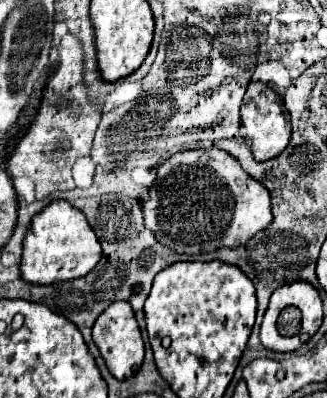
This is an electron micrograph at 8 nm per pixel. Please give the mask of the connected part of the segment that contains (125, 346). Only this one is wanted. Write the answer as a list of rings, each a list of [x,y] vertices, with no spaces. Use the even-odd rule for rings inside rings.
[[[112,302],[96,320],[92,328],[92,338],[96,346],[100,348],[100,354],[108,366],[108,370],[114,374],[118,380],[126,380],[138,372],[144,360],[144,342],[142,334],[134,316],[134,310],[128,302]]]

